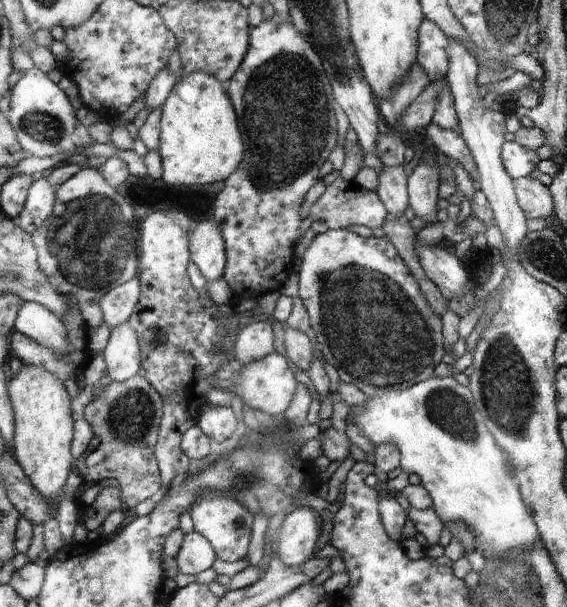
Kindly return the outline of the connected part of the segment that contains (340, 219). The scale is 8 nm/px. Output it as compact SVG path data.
M337 181L326 187L326 191L318 197L318 201L308 211L310 228L316 234L322 234L329 230L348 230L352 226L364 226L371 230L383 227L387 221L385 206L380 202L379 196L374 192L361 187L356 181Z

